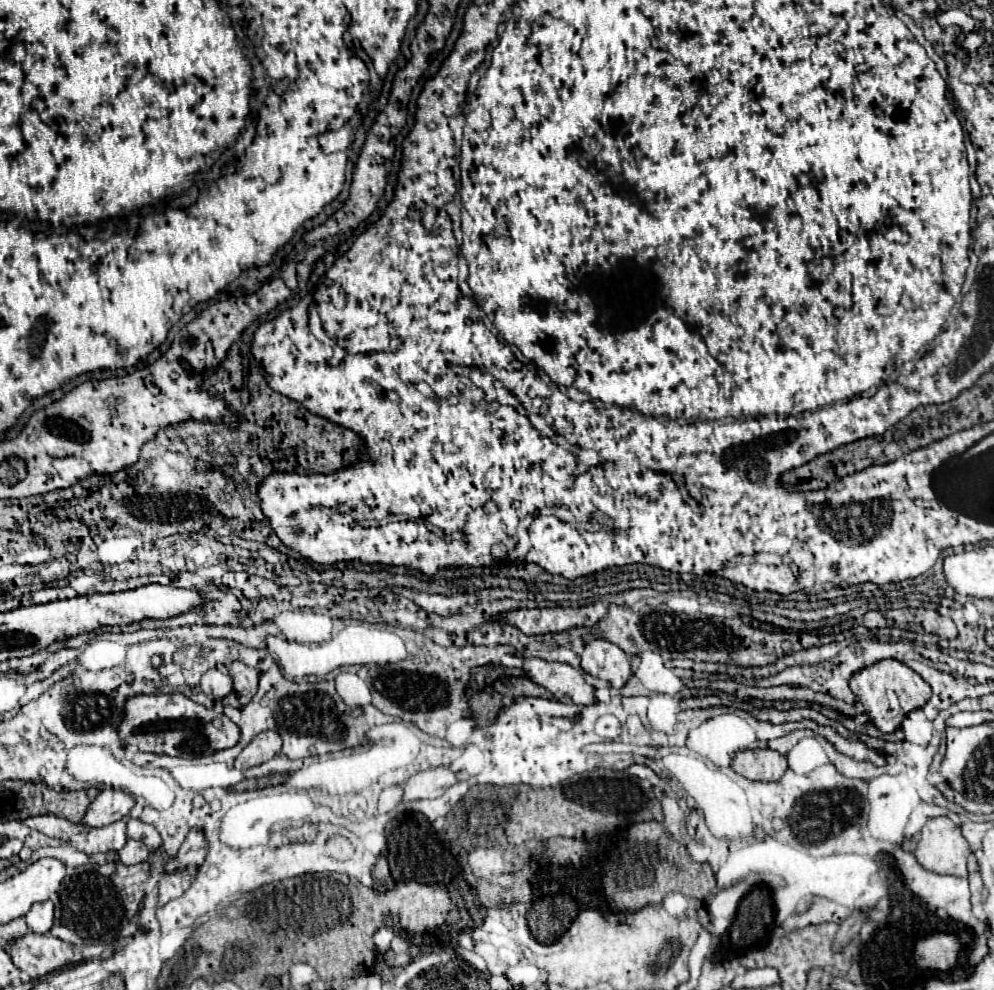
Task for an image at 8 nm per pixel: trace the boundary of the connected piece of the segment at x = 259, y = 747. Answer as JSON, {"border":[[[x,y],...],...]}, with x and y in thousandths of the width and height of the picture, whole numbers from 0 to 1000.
{"border":[[[265,738],[242,759],[242,763],[236,767],[236,775],[238,777],[259,775],[259,773],[271,769],[273,765],[277,765],[281,761],[281,757],[283,757],[281,740]]]}

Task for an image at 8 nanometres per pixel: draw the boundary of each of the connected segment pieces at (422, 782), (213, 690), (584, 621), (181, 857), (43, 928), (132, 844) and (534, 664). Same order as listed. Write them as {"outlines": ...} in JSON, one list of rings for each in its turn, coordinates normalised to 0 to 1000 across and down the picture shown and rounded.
{"outlines":[[[[450,775],[432,777],[426,781],[420,781],[409,787],[405,795],[405,811],[418,809],[418,807],[438,807],[444,805],[450,795],[454,795],[460,789],[460,783],[452,779]]],[[[220,672],[216,676],[210,676],[202,684],[202,696],[212,706],[224,706],[224,704],[232,702],[234,700],[234,688],[232,688],[232,682],[228,680],[228,674]]],[[[597,609],[591,613],[548,613],[548,615],[524,615],[514,617],[506,625],[518,631],[528,641],[550,641],[564,639],[576,633],[595,633],[603,629],[611,621],[611,613],[607,609]]],[[[194,837],[194,839],[188,843],[188,847],[184,849],[184,854],[182,854],[182,858],[180,858],[178,866],[176,866],[180,878],[200,876],[200,874],[206,870],[206,864],[208,864],[206,854],[208,854],[206,843],[204,843],[202,839]]],[[[51,910],[35,912],[31,920],[25,924],[25,930],[33,942],[47,944],[53,934],[53,912]]],[[[130,847],[128,854],[120,860],[120,866],[122,866],[124,874],[138,874],[138,872],[144,872],[150,868],[150,858],[144,854],[144,849]]],[[[528,666],[528,680],[534,688],[548,694],[564,710],[597,712],[599,696],[589,690],[587,680],[570,670],[554,670],[546,666]]]]}

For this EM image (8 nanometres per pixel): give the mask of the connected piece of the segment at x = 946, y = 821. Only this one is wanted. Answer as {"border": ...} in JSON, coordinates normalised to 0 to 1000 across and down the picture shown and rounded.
{"border":[[[955,825],[933,829],[925,843],[921,868],[929,878],[945,884],[973,886],[975,852]]]}

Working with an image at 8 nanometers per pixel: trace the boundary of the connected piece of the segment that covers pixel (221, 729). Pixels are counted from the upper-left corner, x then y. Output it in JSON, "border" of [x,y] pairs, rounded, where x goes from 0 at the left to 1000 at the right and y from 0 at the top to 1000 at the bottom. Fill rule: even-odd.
{"border":[[[182,700],[138,702],[128,706],[126,724],[120,732],[120,742],[128,753],[138,755],[140,759],[166,761],[186,767],[212,763],[216,759],[236,755],[242,744],[240,734],[230,724],[204,712],[198,712]]]}

